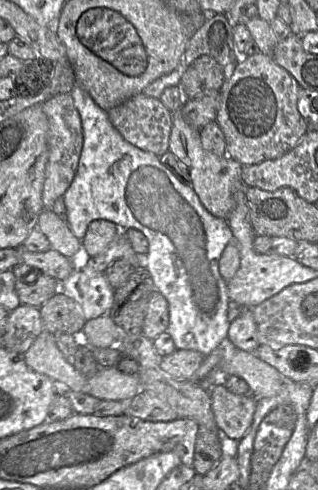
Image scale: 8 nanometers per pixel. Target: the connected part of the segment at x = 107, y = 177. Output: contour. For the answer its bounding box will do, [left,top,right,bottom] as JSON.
[63,85,233,357]

